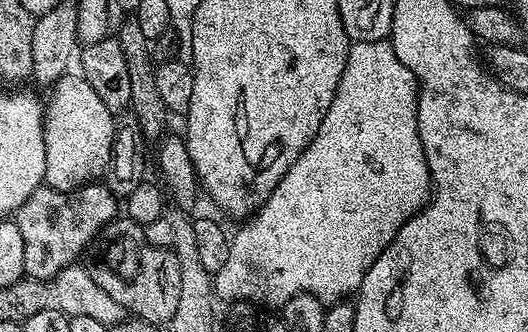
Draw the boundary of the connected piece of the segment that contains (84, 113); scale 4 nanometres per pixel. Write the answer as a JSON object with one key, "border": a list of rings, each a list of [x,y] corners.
{"border":[[[68,73],[52,86],[51,99],[44,108],[43,134],[45,135],[46,186],[71,192],[85,184],[100,180],[113,161],[116,116],[101,102],[101,97],[87,79],[80,74]]]}

